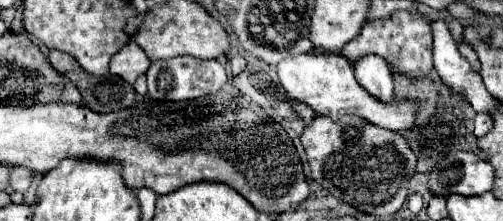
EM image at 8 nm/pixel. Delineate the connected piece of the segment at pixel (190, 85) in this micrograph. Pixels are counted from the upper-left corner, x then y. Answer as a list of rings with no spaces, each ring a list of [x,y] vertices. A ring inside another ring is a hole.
[[[190,56],[152,62],[146,76],[148,76],[150,98],[152,100],[170,100],[170,102],[192,100],[192,98],[200,98],[206,94],[214,94],[228,82],[226,70],[218,60],[198,60],[198,58],[190,58]]]

